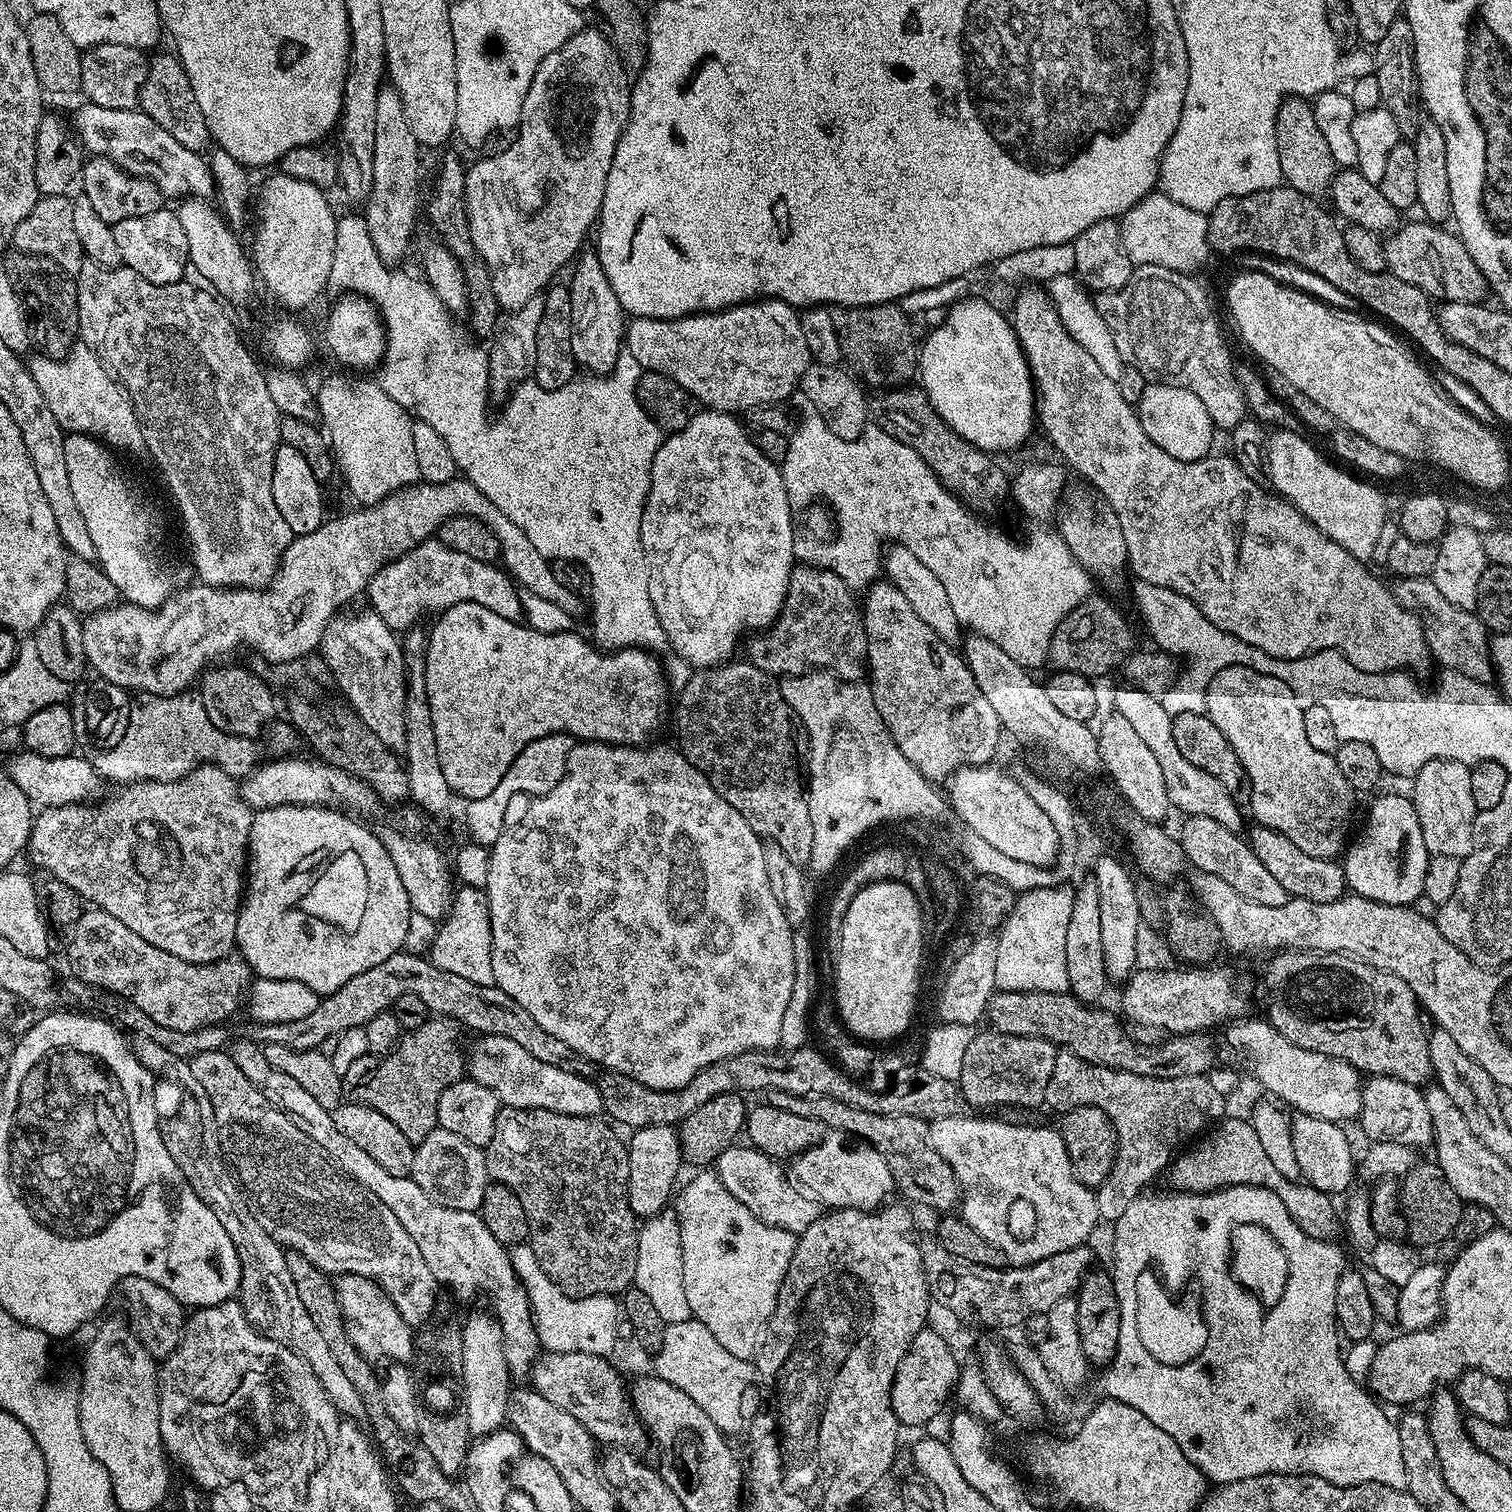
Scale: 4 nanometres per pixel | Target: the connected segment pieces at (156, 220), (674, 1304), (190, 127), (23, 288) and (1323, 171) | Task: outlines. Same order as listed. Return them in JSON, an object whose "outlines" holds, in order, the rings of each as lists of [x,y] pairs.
{"outlines":[[[[167,207],[159,208],[154,214],[146,214],[146,218],[126,218],[126,222],[112,225],[112,229],[114,239],[118,241],[118,250],[122,250],[123,267],[142,274],[142,278],[146,278],[146,282],[155,284],[178,284],[184,280],[184,272],[189,266],[188,246],[186,233],[182,230],[182,222],[178,222],[175,211],[169,210]]],[[[667,1208],[649,1217],[639,1229],[638,1261],[633,1285],[642,1290],[661,1315],[665,1325],[693,1319],[683,1282],[682,1236],[675,1209]]],[[[171,51],[168,52],[154,57],[148,64],[148,73],[144,83],[140,85],[139,111],[154,118],[154,122],[158,122],[158,126],[162,126],[162,130],[166,130],[166,134],[171,134],[177,142],[182,142],[186,150],[207,153],[208,144],[213,143],[213,138],[206,126],[202,106],[198,106],[198,98],[194,98],[190,78],[184,67],[180,65],[179,56]]],[[[15,250],[9,251],[3,257],[2,266],[20,299],[21,308],[30,321],[30,336],[35,347],[37,344],[40,347],[37,349],[45,356],[67,356],[80,334],[75,279],[54,262],[50,262],[50,258]]],[[[1287,97],[1281,104],[1276,115],[1275,149],[1278,150],[1283,181],[1290,188],[1312,199],[1321,199],[1329,193],[1338,165],[1333,160],[1333,154],[1326,143],[1326,138],[1322,137],[1322,132],[1318,129],[1313,108],[1307,99]]]]}

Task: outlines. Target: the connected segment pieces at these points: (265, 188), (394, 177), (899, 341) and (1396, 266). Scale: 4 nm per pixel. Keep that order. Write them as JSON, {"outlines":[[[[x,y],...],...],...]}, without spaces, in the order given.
{"outlines":[[[[273,173],[262,186],[258,210],[254,212],[258,222],[254,246],[250,248],[253,267],[261,283],[290,310],[302,310],[316,301],[328,288],[331,263],[334,262],[334,245],[337,237],[337,215],[334,214],[323,189],[294,176]]],[[[380,89],[377,101],[377,124],[374,130],[374,169],[371,192],[365,201],[364,217],[370,240],[384,264],[396,266],[408,252],[418,208],[420,184],[420,155],[422,149],[411,133],[405,107],[396,89]]],[[[899,303],[870,304],[866,308],[836,306],[831,313],[843,363],[862,378],[865,385],[873,384],[876,390],[891,390],[907,385],[911,381],[908,379],[917,375],[918,340],[912,337],[913,321]]],[[[1423,220],[1401,223],[1384,240],[1384,249],[1387,271],[1391,272],[1394,278],[1402,278],[1402,282],[1410,282],[1410,286],[1418,286],[1418,290],[1422,290],[1433,301],[1453,300],[1479,304],[1489,299],[1488,283],[1482,270],[1474,266],[1470,250],[1466,250],[1455,231],[1447,232],[1439,223]]]]}

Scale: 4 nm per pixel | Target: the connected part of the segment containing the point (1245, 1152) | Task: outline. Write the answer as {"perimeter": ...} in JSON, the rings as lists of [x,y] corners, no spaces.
{"perimeter":[[[1221,1119],[1215,1127],[1205,1131],[1202,1136],[1204,1141],[1197,1148],[1189,1147],[1188,1153],[1185,1151],[1173,1159],[1166,1172],[1166,1177],[1173,1184],[1169,1185],[1176,1192],[1216,1192],[1233,1184],[1269,1188],[1278,1194],[1278,1198],[1282,1198],[1286,1210],[1290,1210],[1290,1218],[1298,1222],[1307,1236],[1313,1236],[1315,1240],[1335,1241],[1336,1235],[1342,1232],[1342,1216],[1332,1205],[1333,1197],[1307,1182],[1286,1179],[1270,1162],[1266,1150],[1262,1150],[1262,1142],[1258,1134],[1254,1134],[1251,1123],[1247,1119],[1228,1119]]]}

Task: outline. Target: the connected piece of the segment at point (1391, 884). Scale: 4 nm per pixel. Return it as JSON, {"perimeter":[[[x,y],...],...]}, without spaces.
{"perimeter":[[[1407,795],[1378,797],[1368,808],[1368,817],[1364,820],[1360,837],[1354,840],[1347,845],[1343,853],[1342,867],[1344,883],[1355,895],[1383,904],[1409,906],[1415,905],[1415,900],[1419,901],[1423,897],[1430,853],[1426,850],[1426,838],[1422,838],[1422,826],[1418,826],[1418,814]]]}

